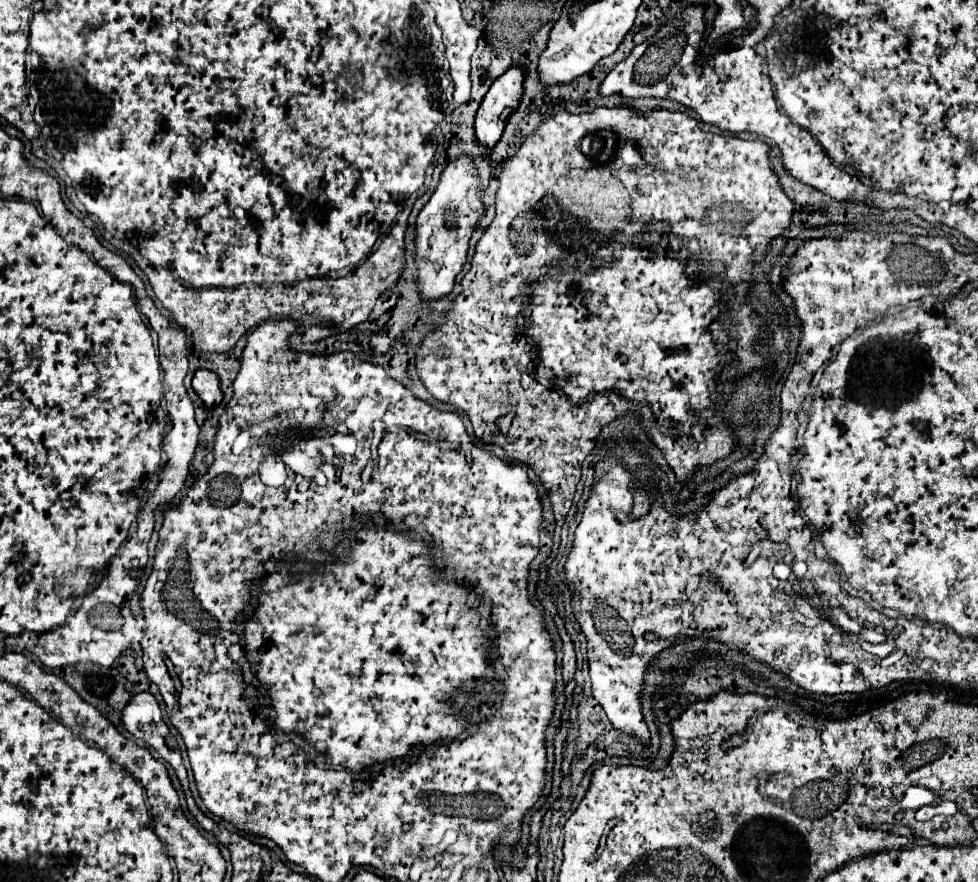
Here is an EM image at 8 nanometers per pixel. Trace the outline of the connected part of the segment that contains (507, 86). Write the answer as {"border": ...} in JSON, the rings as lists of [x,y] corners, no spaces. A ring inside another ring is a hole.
{"border":[[[511,66],[493,82],[489,92],[485,94],[475,118],[475,134],[481,148],[491,150],[495,142],[499,142],[505,128],[503,110],[507,106],[511,106],[513,110],[519,106],[523,80],[525,72],[519,66]]]}

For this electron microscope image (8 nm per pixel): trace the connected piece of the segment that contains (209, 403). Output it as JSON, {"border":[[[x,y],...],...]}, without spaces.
{"border":[[[197,370],[193,376],[193,390],[197,392],[197,396],[205,402],[207,408],[213,408],[221,402],[223,392],[219,388],[219,378],[215,372],[211,370]]]}

